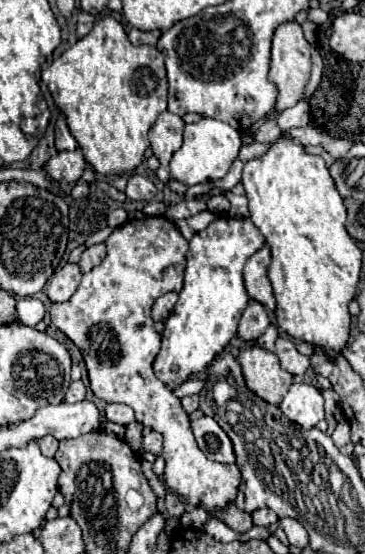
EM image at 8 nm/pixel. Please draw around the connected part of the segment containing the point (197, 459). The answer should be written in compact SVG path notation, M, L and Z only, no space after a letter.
M147 217L147 219L133 219L127 221L123 227L115 229L111 237L105 241L107 245L107 257L101 261L99 267L93 267L89 273L83 273L83 281L73 293L73 297L65 303L53 303L51 305L51 323L61 329L83 353L87 371L89 371L89 383L95 393L95 397L103 399L105 403L125 403L135 411L137 423L143 427L149 427L153 431L159 431L163 435L163 451L161 457L165 459L165 483L167 487L177 493L183 501L203 507L209 513L217 513L225 509L227 505L235 503L237 489L241 483L241 473L237 465L225 465L215 463L205 457L205 453L199 449L193 431L191 431L191 419L181 407L181 401L153 375L153 359L157 357L161 335L153 329L151 319L151 305L155 299L167 291L181 291L183 287L183 273L185 273L185 255L189 249L189 243L185 237L177 231L173 221L165 217Z

